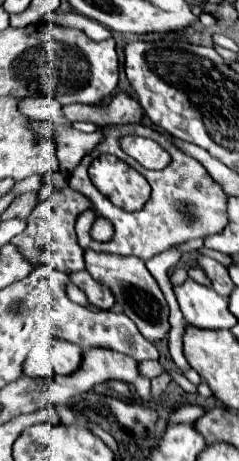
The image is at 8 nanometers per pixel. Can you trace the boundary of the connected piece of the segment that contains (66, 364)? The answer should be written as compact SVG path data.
M53 340L51 342L51 364L55 374L71 374L81 362L81 348L73 342Z

